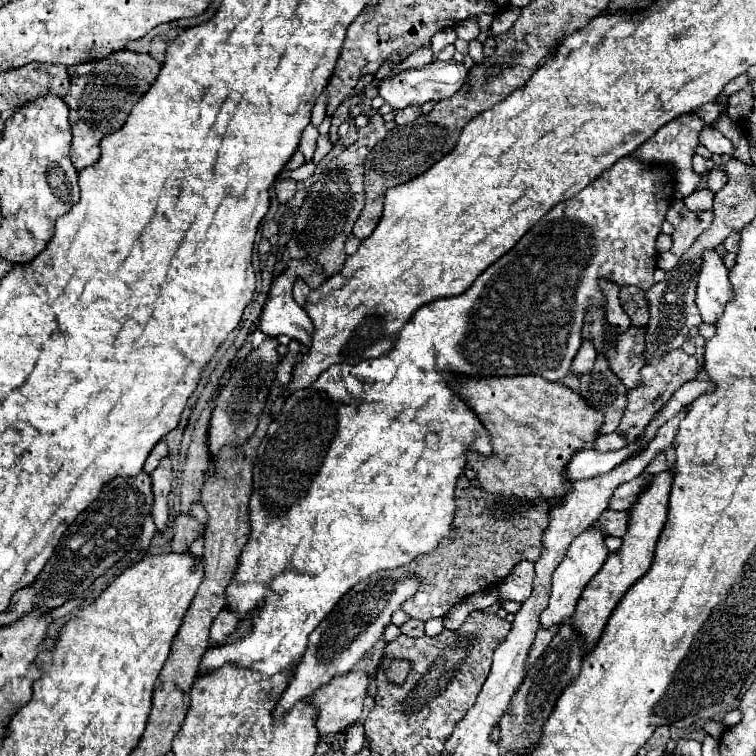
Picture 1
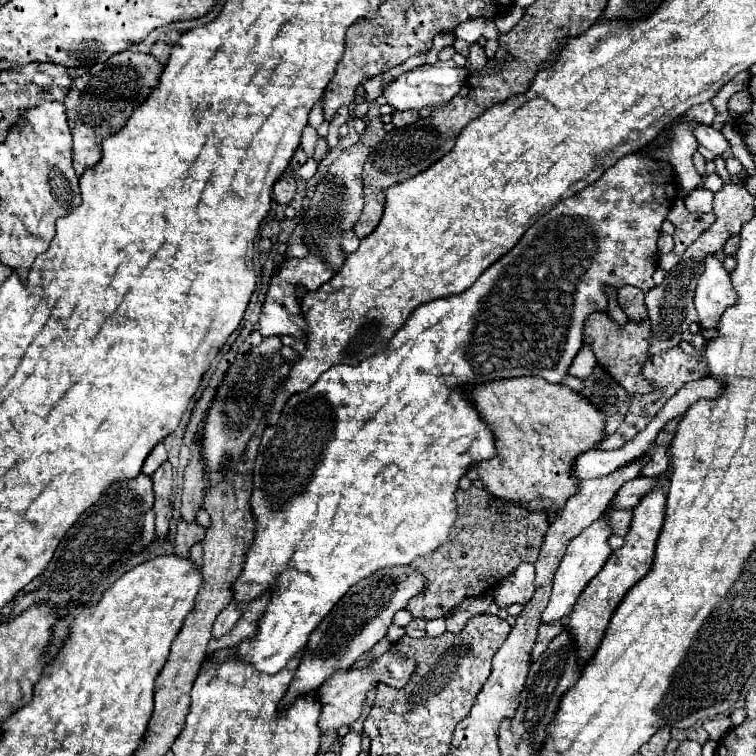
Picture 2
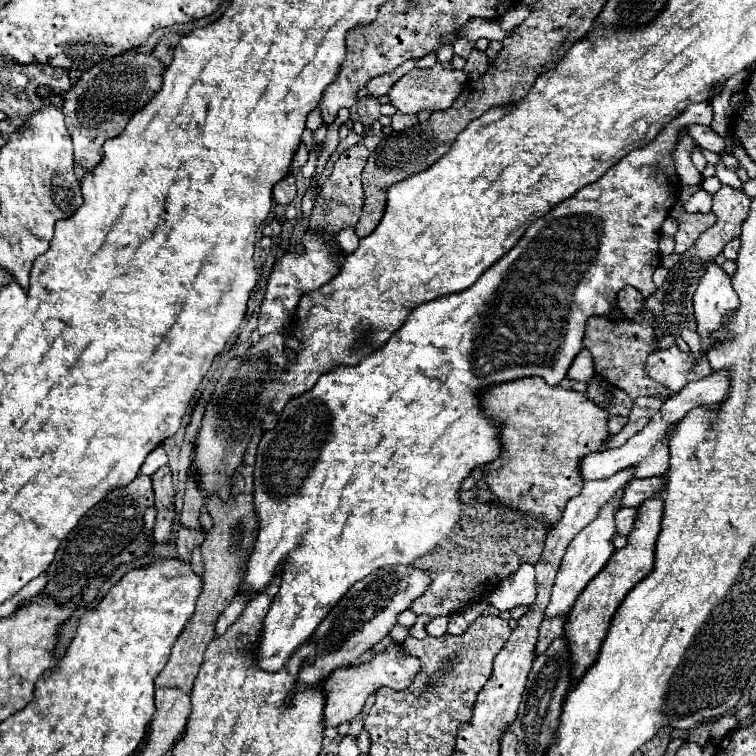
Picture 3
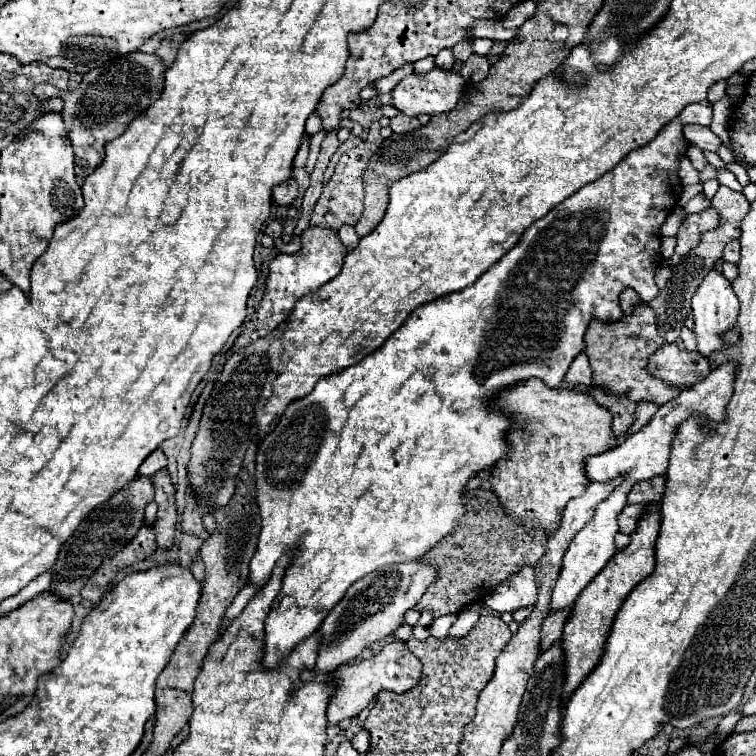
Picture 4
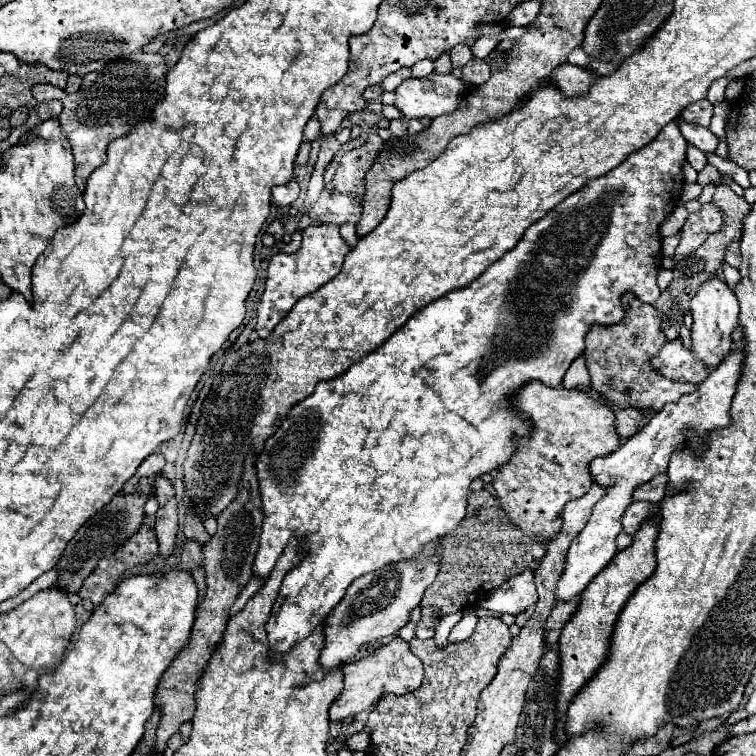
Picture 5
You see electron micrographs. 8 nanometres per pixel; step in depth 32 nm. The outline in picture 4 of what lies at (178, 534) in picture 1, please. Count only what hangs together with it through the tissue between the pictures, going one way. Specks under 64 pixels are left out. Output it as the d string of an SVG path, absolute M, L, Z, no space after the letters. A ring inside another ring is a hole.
M186 532L180 534L178 554L180 554L180 564L182 564L182 566L190 566L190 564L192 564L192 558L194 558L194 554L200 550L202 542L204 542L204 540L198 540L194 534L186 534Z

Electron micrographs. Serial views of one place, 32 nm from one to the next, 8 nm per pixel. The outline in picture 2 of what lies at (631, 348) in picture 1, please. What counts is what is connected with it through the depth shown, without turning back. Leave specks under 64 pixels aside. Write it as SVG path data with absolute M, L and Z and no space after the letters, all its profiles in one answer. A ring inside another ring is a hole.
M594 312L584 322L584 342L590 344L596 360L606 366L606 370L626 388L628 394L646 392L646 388L650 388L648 380L642 376L642 366L648 358L648 322L618 328L618 324L610 322L604 312Z

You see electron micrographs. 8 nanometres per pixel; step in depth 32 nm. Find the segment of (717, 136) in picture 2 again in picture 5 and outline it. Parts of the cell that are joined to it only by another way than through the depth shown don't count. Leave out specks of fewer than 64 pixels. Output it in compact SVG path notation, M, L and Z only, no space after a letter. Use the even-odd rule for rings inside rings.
M680 124L680 132L682 136L688 140L688 144L694 144L696 148L700 148L704 154L714 152L718 146L718 138L704 126L696 126L696 124Z

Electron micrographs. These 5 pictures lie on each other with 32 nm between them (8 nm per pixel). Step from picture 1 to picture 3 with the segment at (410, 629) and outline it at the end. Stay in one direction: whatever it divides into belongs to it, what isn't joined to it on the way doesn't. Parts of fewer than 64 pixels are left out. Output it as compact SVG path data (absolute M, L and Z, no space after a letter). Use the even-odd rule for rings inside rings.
M418 616L418 620L414 622L414 626L408 630L408 634L414 636L414 638L426 638L428 634L426 634L426 628L424 626L428 624L428 620L430 620L428 616Z

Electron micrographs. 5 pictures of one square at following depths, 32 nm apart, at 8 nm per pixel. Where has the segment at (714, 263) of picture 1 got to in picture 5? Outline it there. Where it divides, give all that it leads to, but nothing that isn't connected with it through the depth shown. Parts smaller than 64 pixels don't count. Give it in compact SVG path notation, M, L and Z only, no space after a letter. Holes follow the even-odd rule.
M718 274L710 276L696 296L690 302L694 326L692 326L692 342L694 342L694 354L706 362L706 366L712 370L720 364L720 360L732 350L730 334L738 326L738 298L734 296L732 288L722 280Z

